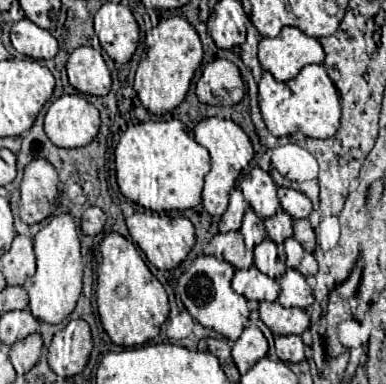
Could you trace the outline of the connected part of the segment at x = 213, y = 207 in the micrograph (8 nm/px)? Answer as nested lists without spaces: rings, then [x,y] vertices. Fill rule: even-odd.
[[[207,117],[203,121],[197,123],[195,127],[195,141],[205,147],[211,155],[211,171],[205,177],[205,187],[203,187],[203,209],[213,215],[213,217],[221,217],[227,209],[227,199],[229,199],[229,189],[235,185],[239,173],[249,165],[249,161],[253,159],[253,147],[249,137],[245,135],[245,131],[229,121],[229,119],[219,119],[219,117]]]

